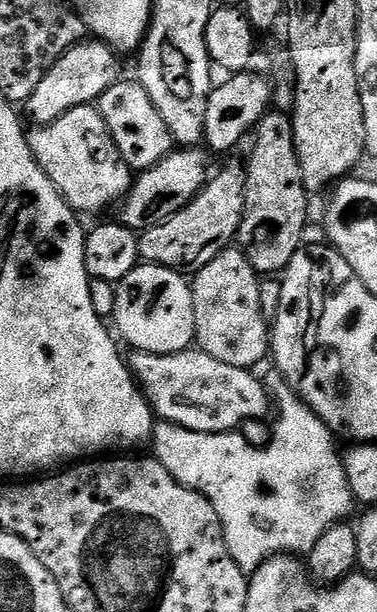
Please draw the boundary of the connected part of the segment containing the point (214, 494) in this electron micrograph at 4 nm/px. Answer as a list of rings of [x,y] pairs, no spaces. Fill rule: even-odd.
[[[270,370],[264,376],[264,383],[276,409],[276,416],[278,412],[278,421],[273,421],[270,442],[261,450],[256,450],[245,442],[221,444],[217,435],[189,432],[186,428],[165,422],[155,423],[152,437],[153,459],[161,462],[164,470],[168,470],[168,474],[172,474],[176,482],[196,490],[204,498],[208,498],[208,502],[212,502],[222,523],[222,533],[228,550],[236,566],[240,566],[240,570],[247,574],[253,574],[264,561],[271,560],[273,556],[309,553],[310,547],[318,541],[320,534],[324,534],[324,530],[334,524],[343,523],[350,507],[355,507],[356,504],[348,486],[346,465],[340,452],[338,456],[338,448],[334,445],[334,433],[287,386],[286,379],[278,371]]]

